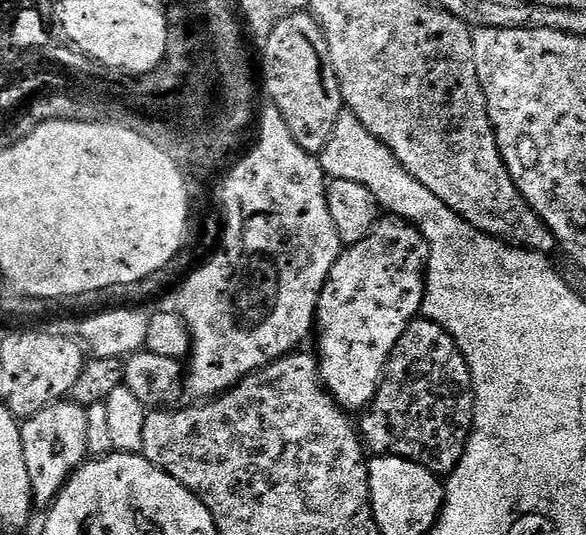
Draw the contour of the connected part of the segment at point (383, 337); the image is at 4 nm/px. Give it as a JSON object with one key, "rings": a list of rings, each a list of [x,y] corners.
{"rings":[[[403,219],[381,220],[374,226],[372,233],[366,235],[366,239],[362,239],[358,243],[347,246],[334,263],[334,267],[330,271],[330,275],[324,284],[324,289],[320,293],[320,302],[316,308],[316,325],[318,326],[318,337],[320,333],[320,353],[318,352],[320,374],[324,379],[324,384],[328,387],[329,393],[331,393],[333,399],[339,403],[341,409],[345,411],[353,411],[352,409],[364,411],[372,404],[377,391],[380,389],[380,381],[384,378],[384,371],[388,368],[388,360],[394,351],[394,347],[398,343],[398,339],[402,339],[406,327],[421,316],[424,307],[424,283],[426,280],[427,268],[428,244],[426,243],[426,239],[417,231],[415,225],[410,225]]]}

